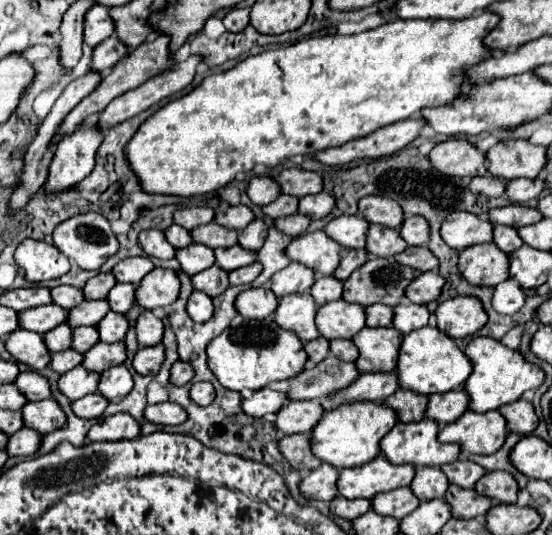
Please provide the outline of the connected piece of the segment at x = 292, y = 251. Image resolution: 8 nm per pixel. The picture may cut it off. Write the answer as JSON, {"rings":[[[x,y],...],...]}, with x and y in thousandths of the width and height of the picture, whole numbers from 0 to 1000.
{"rings":[[[587,430],[547,437],[525,452],[518,475],[529,490],[543,490],[576,512],[601,512],[616,493],[620,464]]]}

